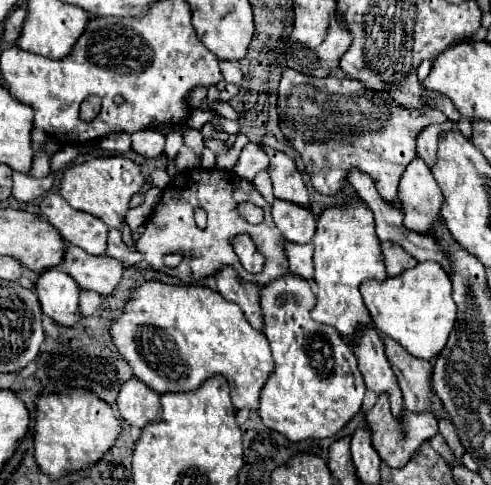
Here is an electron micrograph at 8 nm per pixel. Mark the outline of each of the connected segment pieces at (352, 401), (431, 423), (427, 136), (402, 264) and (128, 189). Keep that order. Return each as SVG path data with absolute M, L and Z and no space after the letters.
M292 272L264 284L260 288L260 306L264 314L264 334L270 342L272 356L274 356L274 370L268 376L262 392L260 392L260 408L258 414L264 426L284 434L292 442L300 442L306 438L328 438L342 430L342 426L362 408L362 398L366 392L364 378L358 370L356 356L348 342L328 324L316 324L310 318L310 310L316 304L316 296L310 288L310 282L292 276Z
M380 394L378 402L366 412L366 420L372 428L372 444L378 450L380 458L392 466L392 468L402 468L412 454L416 452L416 448L424 442L430 440L436 432L438 432L438 418L432 414L432 410L424 410L420 414L412 414L404 408L404 416L400 420L396 420L396 416L392 416L390 412L390 404L388 404L388 394Z
M444 122L444 124L434 124L424 128L424 132L420 132L420 136L416 136L416 150L418 156L432 166L436 162L436 148L438 148L438 136L440 132L444 132L446 128L452 128L452 122Z
M380 242L380 246L382 246L388 276L398 276L400 272L414 268L418 264L418 260L412 260L412 256L408 256L408 252L404 252L404 248L400 248L398 244Z
M116 154L116 156L106 156L106 158L94 158L84 164L74 164L68 170L64 170L58 194L72 208L100 218L110 228L120 228L120 222L124 220L126 210L128 210L130 198L142 188L144 182L146 178L140 172L140 166L134 164L130 158Z

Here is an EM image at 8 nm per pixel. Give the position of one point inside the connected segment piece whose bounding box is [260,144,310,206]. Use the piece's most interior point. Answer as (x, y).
(288, 185)

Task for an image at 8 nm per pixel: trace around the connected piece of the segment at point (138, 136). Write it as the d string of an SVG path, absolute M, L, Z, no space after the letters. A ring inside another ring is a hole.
M156 130L134 132L132 134L132 150L138 154L144 154L148 158L156 158L164 150L164 134L156 132Z

